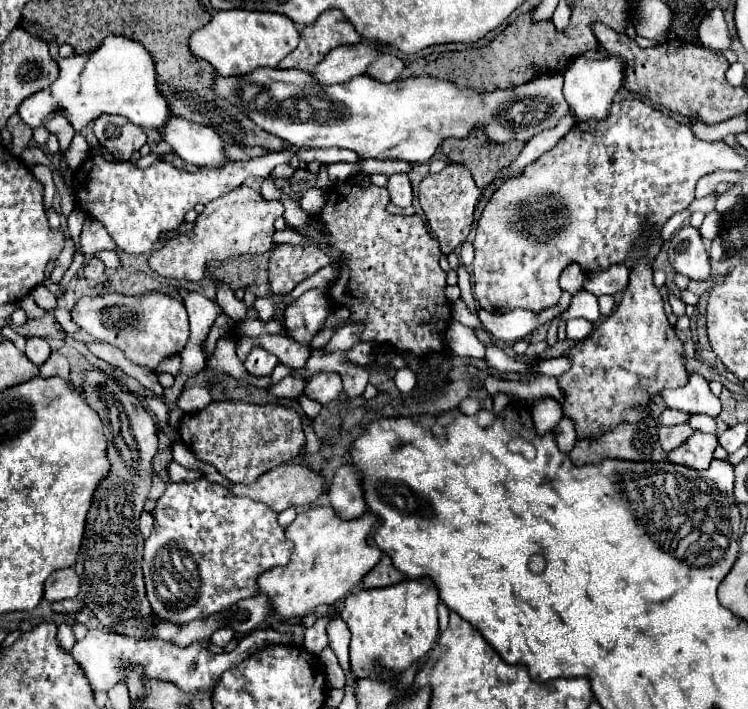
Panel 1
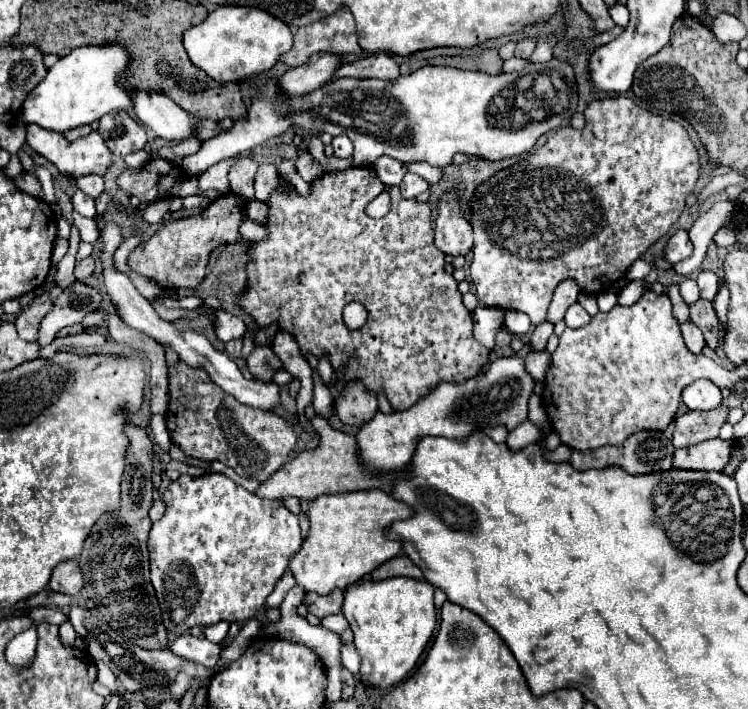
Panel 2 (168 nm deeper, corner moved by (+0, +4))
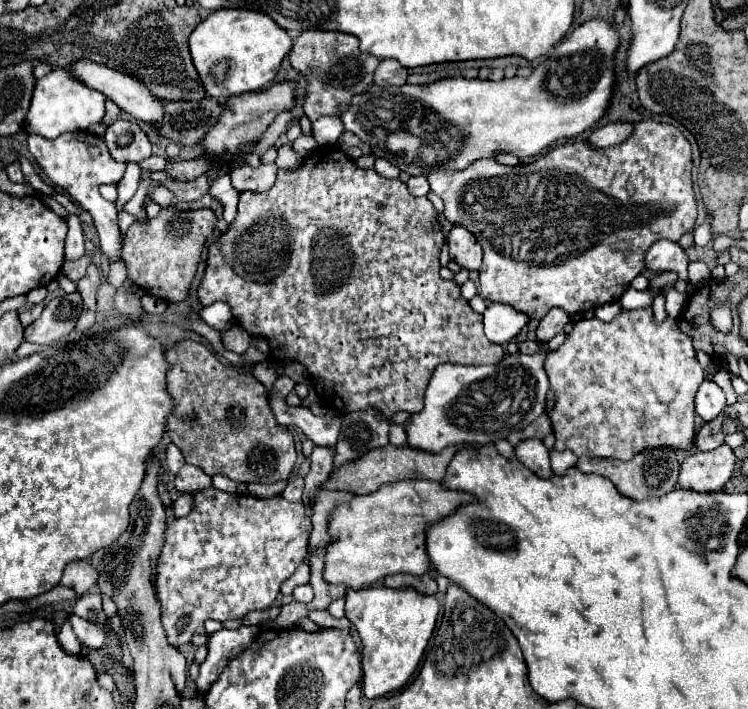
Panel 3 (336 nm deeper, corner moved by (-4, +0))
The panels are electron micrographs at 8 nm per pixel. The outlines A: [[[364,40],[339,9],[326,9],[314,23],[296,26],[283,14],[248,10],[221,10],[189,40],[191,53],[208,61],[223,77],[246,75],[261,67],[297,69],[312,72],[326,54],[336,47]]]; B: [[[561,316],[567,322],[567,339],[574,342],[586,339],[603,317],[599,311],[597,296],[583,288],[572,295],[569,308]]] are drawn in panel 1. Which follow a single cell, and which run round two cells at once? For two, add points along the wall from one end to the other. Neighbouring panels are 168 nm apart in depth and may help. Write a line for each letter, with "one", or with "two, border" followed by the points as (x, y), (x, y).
A: two, border (299, 27), (297, 44), (278, 63), (278, 66)
B: two, border (566, 321), (571, 318), (582, 317), (594, 325)

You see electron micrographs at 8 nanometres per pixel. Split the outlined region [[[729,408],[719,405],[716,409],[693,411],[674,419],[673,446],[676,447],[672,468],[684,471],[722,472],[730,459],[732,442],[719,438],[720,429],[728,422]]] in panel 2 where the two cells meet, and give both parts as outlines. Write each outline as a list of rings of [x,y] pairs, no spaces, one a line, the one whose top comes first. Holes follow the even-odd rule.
[[[719,405],[716,409],[693,411],[674,419],[673,446],[684,448],[707,440],[719,438],[720,429],[728,422],[729,408]]]
[[[715,438],[684,448],[676,448],[672,468],[684,471],[722,472],[730,459],[732,442]]]

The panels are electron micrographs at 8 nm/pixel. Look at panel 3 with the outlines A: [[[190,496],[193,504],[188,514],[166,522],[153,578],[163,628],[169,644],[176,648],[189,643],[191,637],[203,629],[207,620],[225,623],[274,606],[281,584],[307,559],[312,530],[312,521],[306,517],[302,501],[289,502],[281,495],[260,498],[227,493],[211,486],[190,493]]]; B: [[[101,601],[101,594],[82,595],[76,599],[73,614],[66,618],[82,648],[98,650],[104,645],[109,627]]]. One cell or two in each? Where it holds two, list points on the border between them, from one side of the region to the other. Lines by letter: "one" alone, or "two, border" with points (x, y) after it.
A: one
B: two, border (73, 614), (90, 620), (106, 625)

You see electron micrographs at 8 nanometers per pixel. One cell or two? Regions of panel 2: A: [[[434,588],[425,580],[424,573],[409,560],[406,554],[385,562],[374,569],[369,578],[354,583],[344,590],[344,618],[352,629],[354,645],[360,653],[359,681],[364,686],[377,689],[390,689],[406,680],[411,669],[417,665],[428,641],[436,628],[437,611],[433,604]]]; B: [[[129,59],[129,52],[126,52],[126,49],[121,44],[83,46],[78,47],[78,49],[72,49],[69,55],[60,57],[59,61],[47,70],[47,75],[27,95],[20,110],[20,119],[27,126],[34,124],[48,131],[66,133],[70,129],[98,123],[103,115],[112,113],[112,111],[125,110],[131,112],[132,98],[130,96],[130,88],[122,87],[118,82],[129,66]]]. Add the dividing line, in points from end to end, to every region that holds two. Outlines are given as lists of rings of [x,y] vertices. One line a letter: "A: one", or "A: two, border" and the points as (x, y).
A: two, border (368, 578), (380, 580), (390, 576), (409, 576), (424, 580)
B: one

